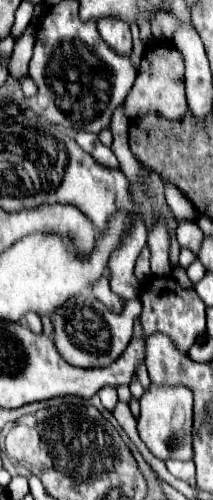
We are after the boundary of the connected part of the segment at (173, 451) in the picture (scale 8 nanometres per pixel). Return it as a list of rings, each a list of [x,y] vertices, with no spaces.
[[[184,386],[152,388],[140,398],[138,434],[148,450],[160,460],[192,460],[192,392]]]

